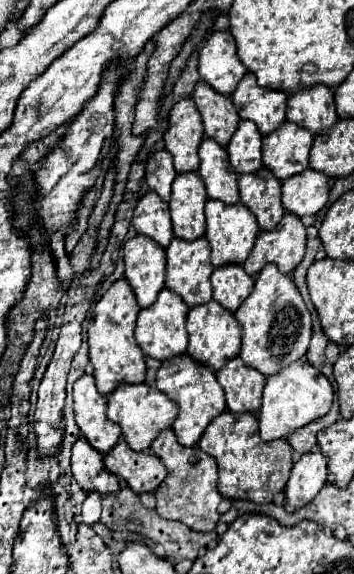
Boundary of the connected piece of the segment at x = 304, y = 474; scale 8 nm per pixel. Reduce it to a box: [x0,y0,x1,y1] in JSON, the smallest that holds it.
[285,453,327,513]

